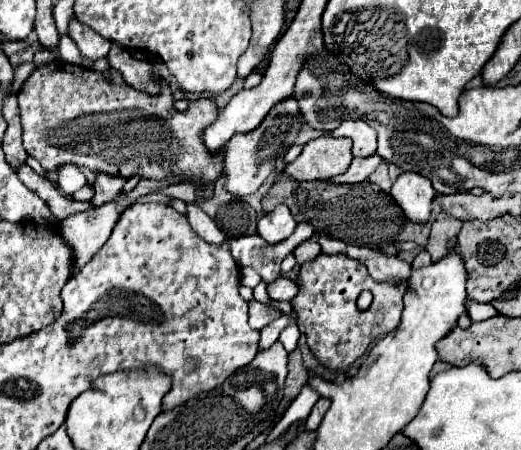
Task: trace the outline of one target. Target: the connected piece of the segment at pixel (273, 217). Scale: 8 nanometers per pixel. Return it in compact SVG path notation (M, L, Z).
M279 206L273 212L267 212L257 222L257 234L263 236L267 244L277 244L287 240L297 228L295 218L291 216L291 210L287 206Z

